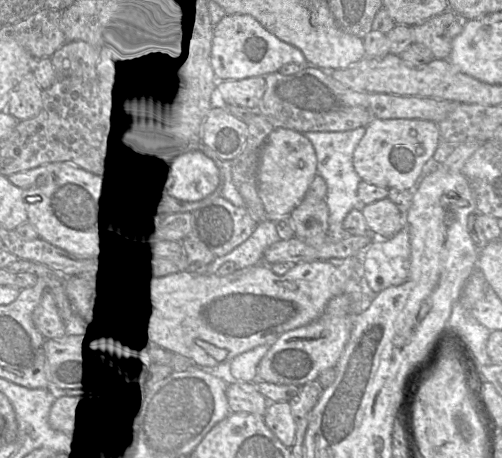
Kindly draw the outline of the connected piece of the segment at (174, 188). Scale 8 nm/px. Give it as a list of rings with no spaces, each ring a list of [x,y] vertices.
[[[181,153],[167,167],[165,187],[178,201],[194,202],[212,194],[221,181],[215,162],[202,153]]]

